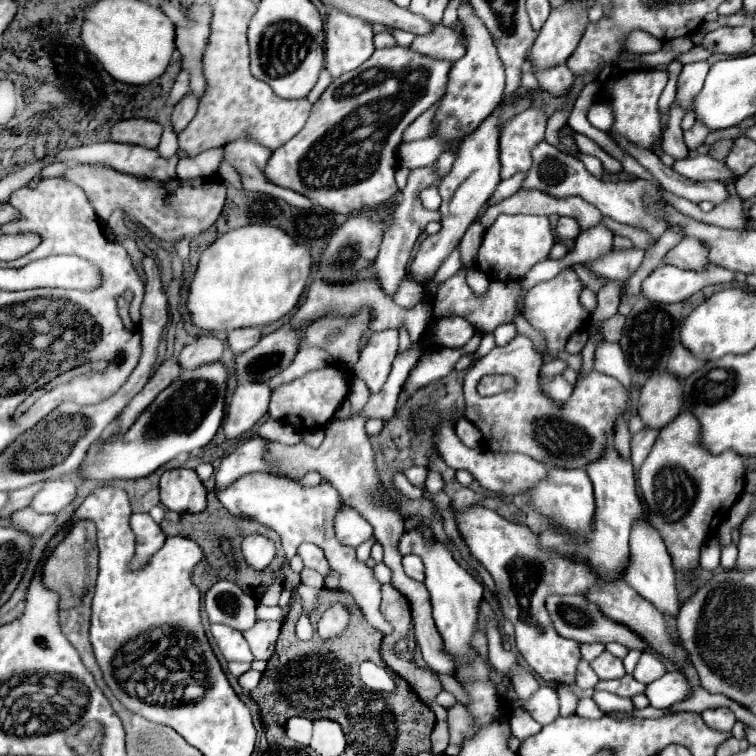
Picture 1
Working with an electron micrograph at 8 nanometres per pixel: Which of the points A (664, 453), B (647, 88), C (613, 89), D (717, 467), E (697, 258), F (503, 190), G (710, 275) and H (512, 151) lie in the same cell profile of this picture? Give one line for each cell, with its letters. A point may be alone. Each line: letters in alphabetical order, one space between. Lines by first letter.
A D
B C
E
F
G
H

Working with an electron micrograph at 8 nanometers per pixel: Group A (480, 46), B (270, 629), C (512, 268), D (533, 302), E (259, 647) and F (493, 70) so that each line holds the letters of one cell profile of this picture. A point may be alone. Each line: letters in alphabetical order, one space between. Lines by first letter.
A F
B E
C
D

